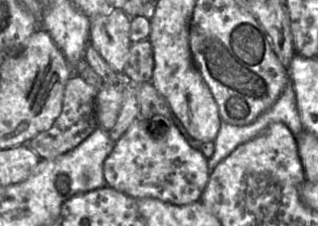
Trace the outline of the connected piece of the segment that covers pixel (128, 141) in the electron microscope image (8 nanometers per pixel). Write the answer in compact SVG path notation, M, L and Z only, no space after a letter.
M154 116L149 120L136 119L115 143L104 163L104 178L107 186L134 198L155 198L174 205L187 205L200 200L208 178L207 158L192 147L173 120Z

